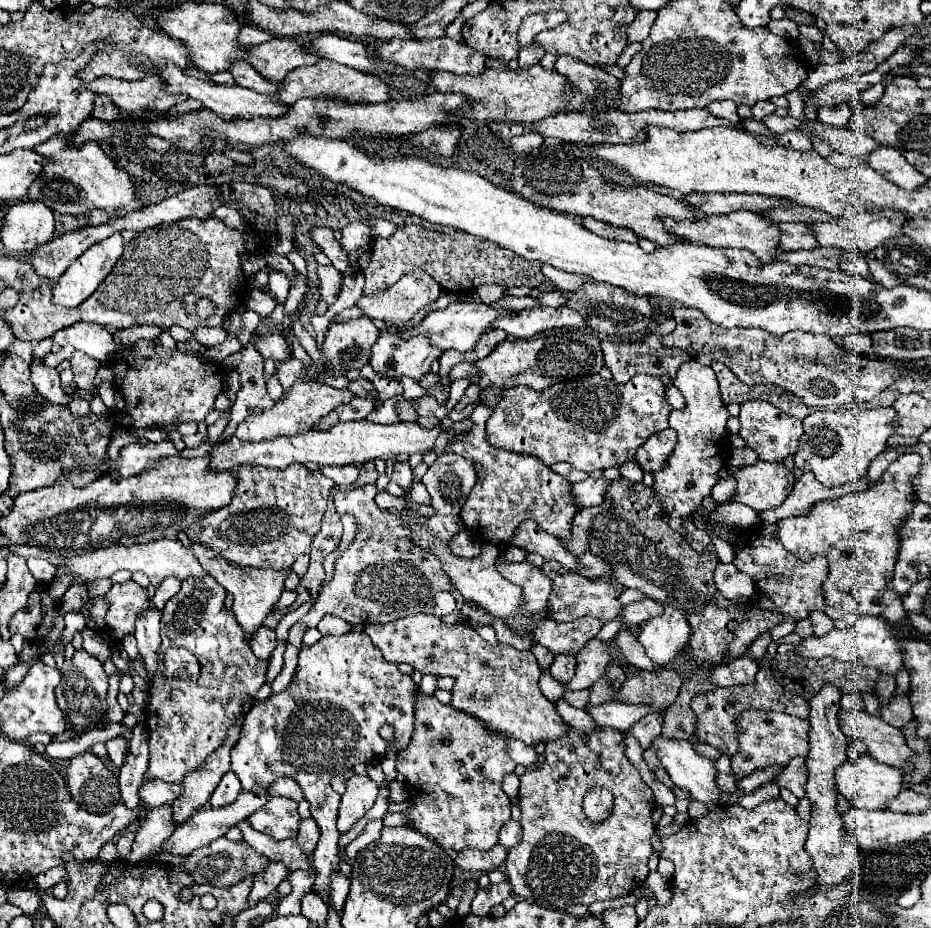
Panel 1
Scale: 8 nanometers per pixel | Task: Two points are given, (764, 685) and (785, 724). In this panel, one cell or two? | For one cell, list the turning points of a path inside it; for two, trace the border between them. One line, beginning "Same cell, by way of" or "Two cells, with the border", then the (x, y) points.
Two cells, with the border (731, 758), (739, 751), (739, 717), (745, 711), (754, 709), (788, 713), (801, 719), (808, 719)

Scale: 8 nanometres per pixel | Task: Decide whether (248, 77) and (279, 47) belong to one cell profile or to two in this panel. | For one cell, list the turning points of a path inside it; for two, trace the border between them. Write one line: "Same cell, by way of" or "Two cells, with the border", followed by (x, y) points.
Two cells, with the border (247, 60), (253, 67), (255, 67), (255, 69), (263, 77), (266, 77), (271, 81), (281, 82)

